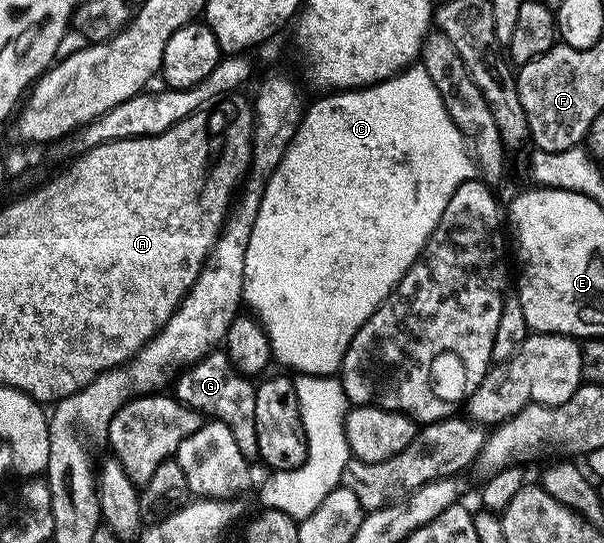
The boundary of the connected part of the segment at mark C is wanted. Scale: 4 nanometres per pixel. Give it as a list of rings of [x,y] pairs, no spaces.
[[[414,63],[401,73],[388,77],[378,85],[369,85],[366,89],[333,91],[321,98],[313,106],[306,108],[297,124],[295,135],[275,171],[269,176],[267,187],[263,191],[263,203],[259,203],[259,215],[255,215],[255,227],[251,227],[251,243],[247,243],[247,255],[243,263],[243,301],[248,312],[261,325],[276,364],[286,365],[294,369],[294,374],[307,376],[334,376],[340,370],[343,359],[347,355],[347,347],[351,339],[371,319],[371,315],[389,298],[397,288],[403,275],[417,262],[417,256],[423,251],[431,231],[443,215],[451,195],[465,181],[474,176],[475,166],[465,147],[463,135],[443,107],[443,99],[439,99],[439,91],[435,91],[435,83],[431,83],[431,75],[427,75],[424,64]]]

